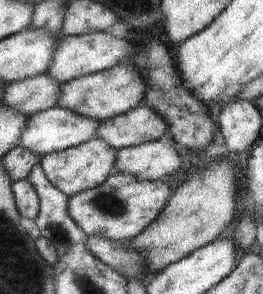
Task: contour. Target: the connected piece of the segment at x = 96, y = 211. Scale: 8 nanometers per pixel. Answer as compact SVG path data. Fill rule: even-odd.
M112 172L102 184L70 196L66 202L66 212L84 234L109 241L128 241L152 223L170 195L166 180L146 182L132 175Z

